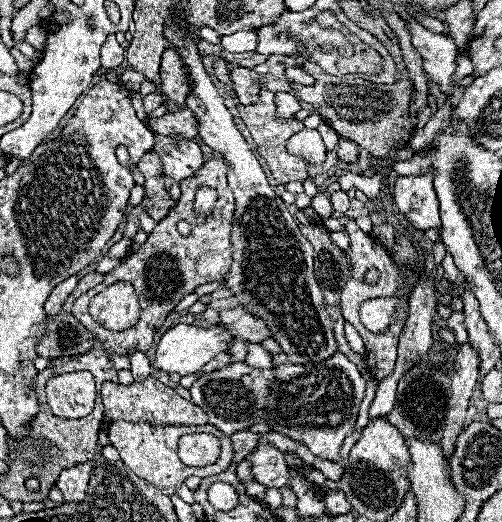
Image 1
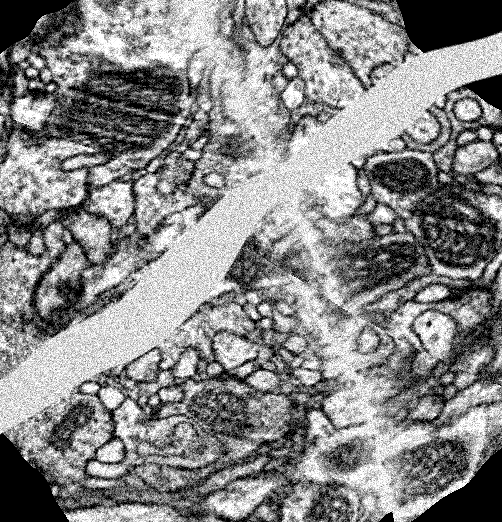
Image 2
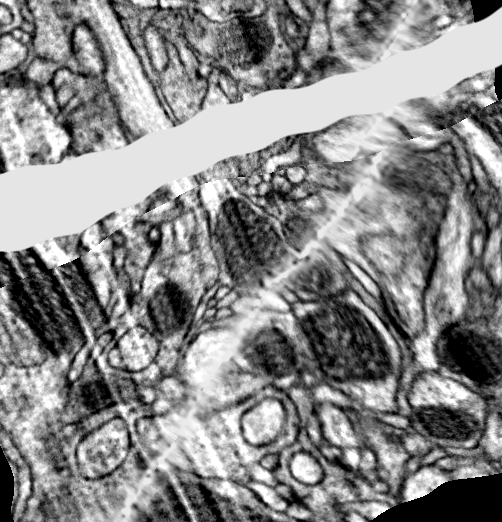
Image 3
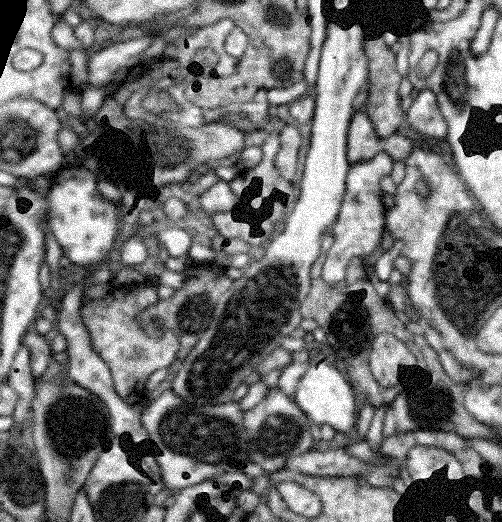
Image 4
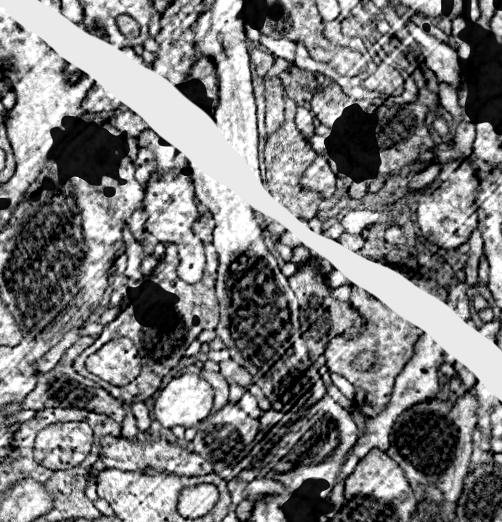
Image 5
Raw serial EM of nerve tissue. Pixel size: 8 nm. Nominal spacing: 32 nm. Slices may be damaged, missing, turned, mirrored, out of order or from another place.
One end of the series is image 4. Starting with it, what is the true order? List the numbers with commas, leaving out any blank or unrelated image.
4, 5, 3, 1, 2

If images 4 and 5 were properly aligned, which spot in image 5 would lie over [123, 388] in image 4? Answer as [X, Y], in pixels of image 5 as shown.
[379, 397]

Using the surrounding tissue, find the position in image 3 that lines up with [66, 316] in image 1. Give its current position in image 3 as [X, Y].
[90, 377]

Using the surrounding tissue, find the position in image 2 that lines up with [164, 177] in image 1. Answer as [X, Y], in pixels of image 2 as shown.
[118, 176]

